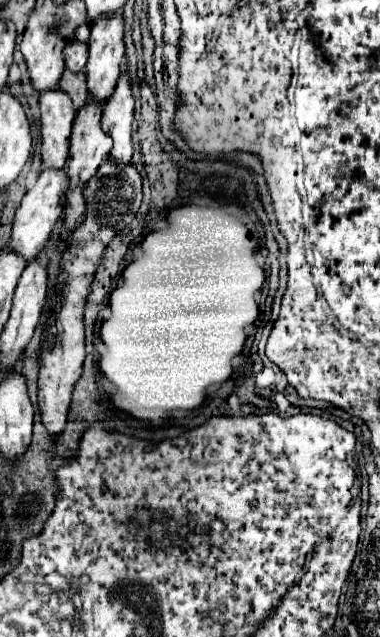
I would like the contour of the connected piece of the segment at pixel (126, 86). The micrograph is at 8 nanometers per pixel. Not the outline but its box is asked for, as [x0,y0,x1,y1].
[102,67,134,163]

